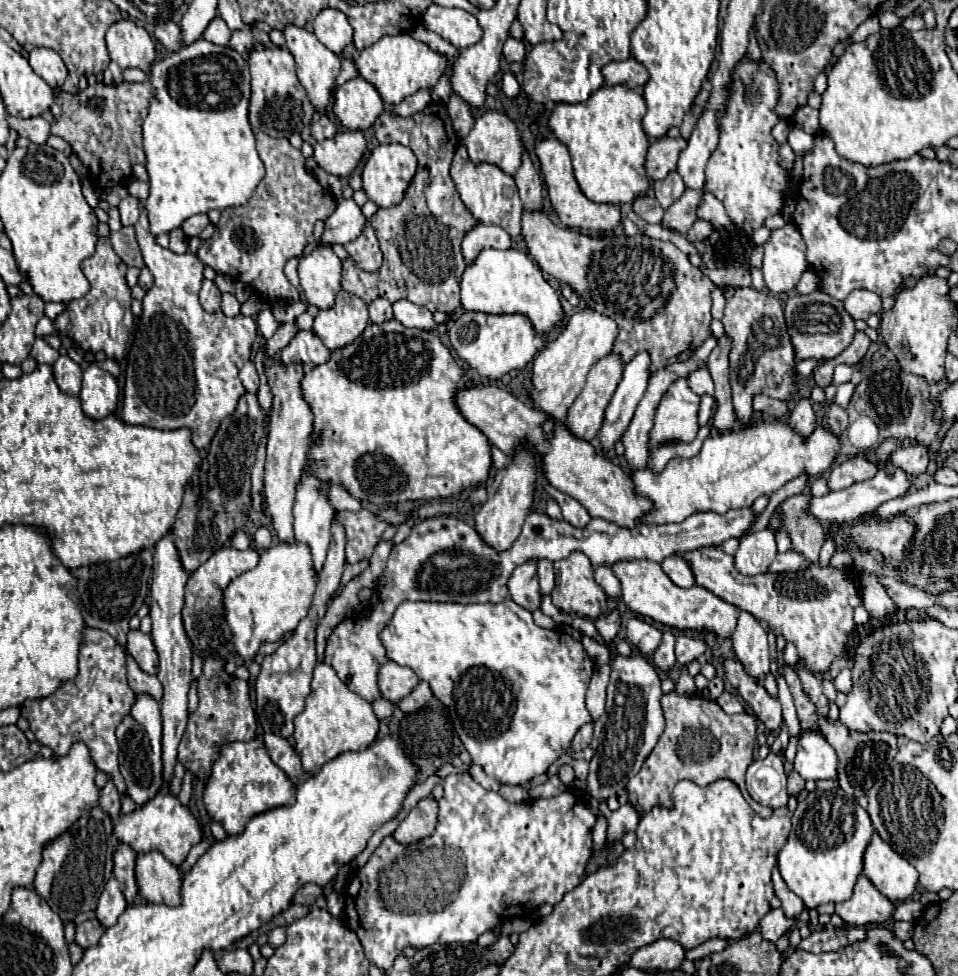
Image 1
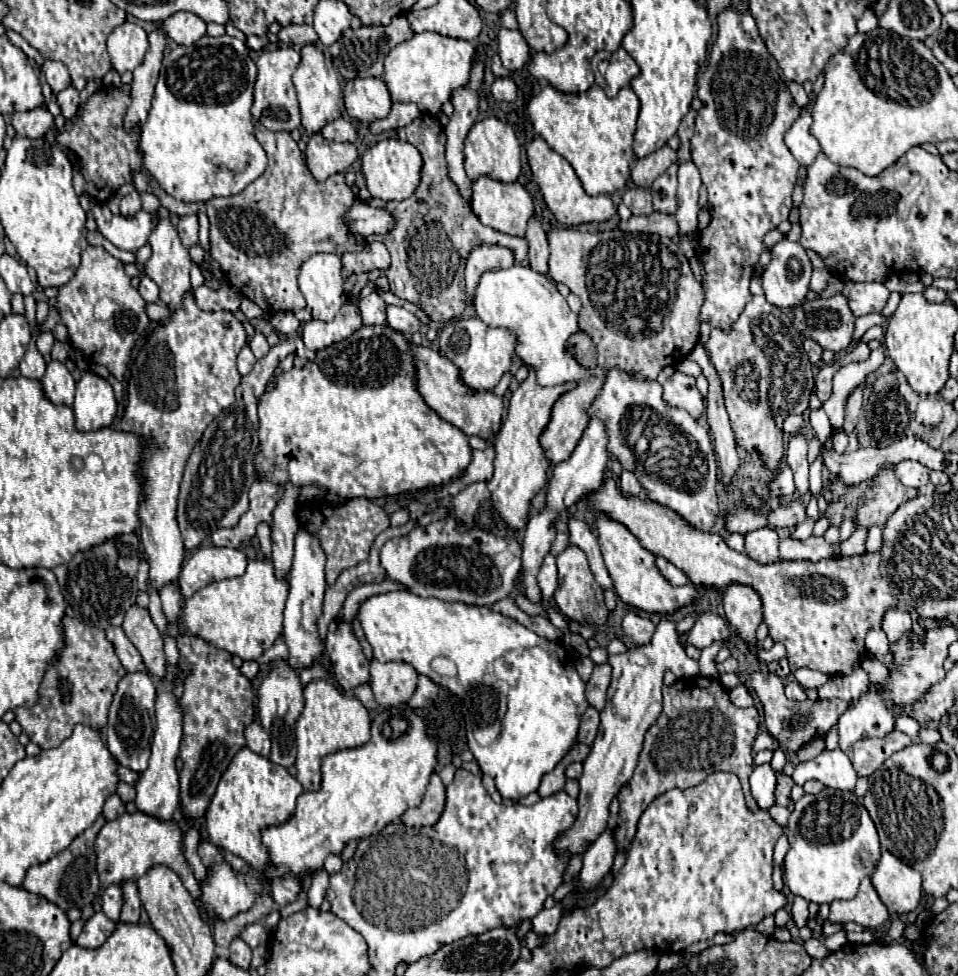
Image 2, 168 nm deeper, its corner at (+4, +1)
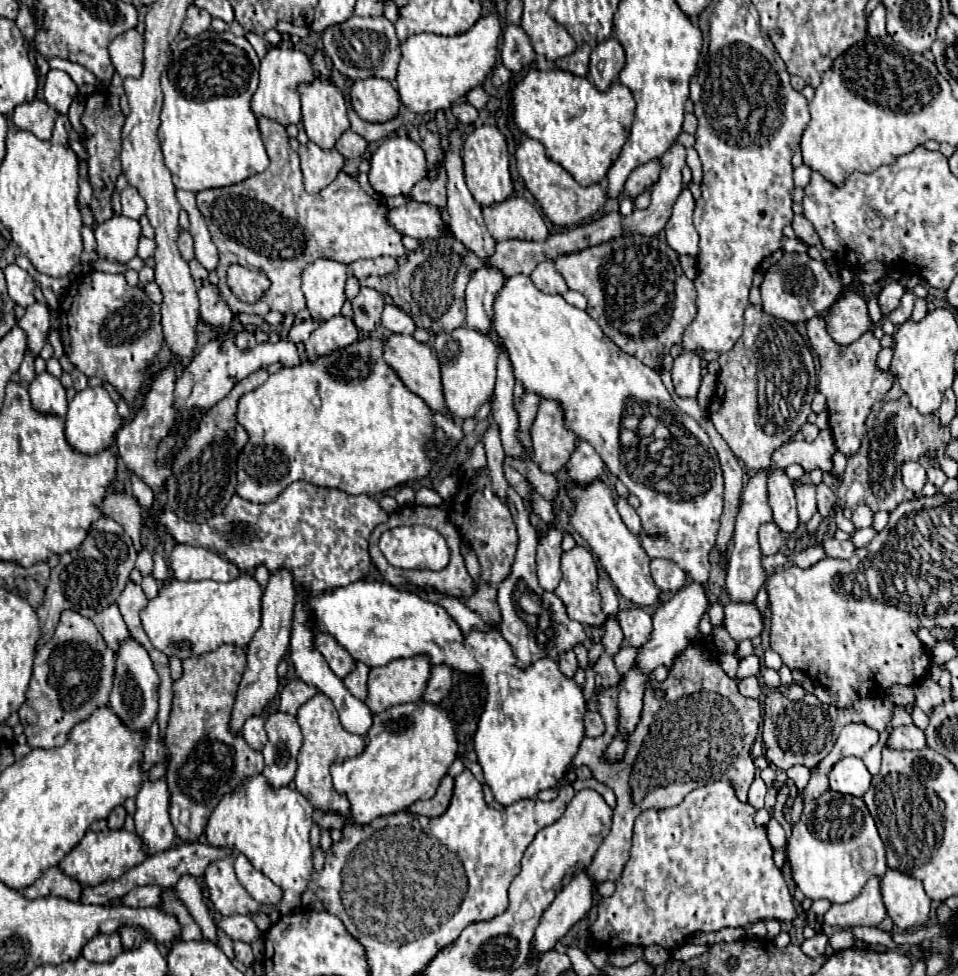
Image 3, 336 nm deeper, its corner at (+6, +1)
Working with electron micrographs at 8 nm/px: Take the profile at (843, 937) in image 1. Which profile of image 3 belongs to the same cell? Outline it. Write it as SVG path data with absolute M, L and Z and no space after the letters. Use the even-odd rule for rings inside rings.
M817 933L813 939L805 939L803 945L801 945L801 949L809 957L819 957L819 955L825 953L825 943L827 943L827 935Z

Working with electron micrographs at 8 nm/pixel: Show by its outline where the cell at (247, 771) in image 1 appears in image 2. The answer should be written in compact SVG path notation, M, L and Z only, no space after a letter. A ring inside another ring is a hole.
M243 747L223 773L215 797L207 809L205 823L209 841L245 859L253 869L267 869L271 861L267 847L263 847L261 831L263 827L285 823L295 813L297 797L301 793L303 785L291 777L285 767L273 765L269 759L253 753L249 747Z

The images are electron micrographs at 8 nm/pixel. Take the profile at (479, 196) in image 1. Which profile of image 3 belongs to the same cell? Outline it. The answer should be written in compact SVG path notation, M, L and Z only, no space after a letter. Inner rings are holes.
M507 197L505 201L483 207L483 219L491 233L497 239L545 239L547 227L539 211L525 197Z

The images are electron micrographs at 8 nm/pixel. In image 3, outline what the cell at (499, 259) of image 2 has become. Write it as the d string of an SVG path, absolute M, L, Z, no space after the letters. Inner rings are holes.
M481 267L471 275L465 291L469 329L489 333L493 317L493 295L497 295L501 289L503 279L503 273L495 267Z

